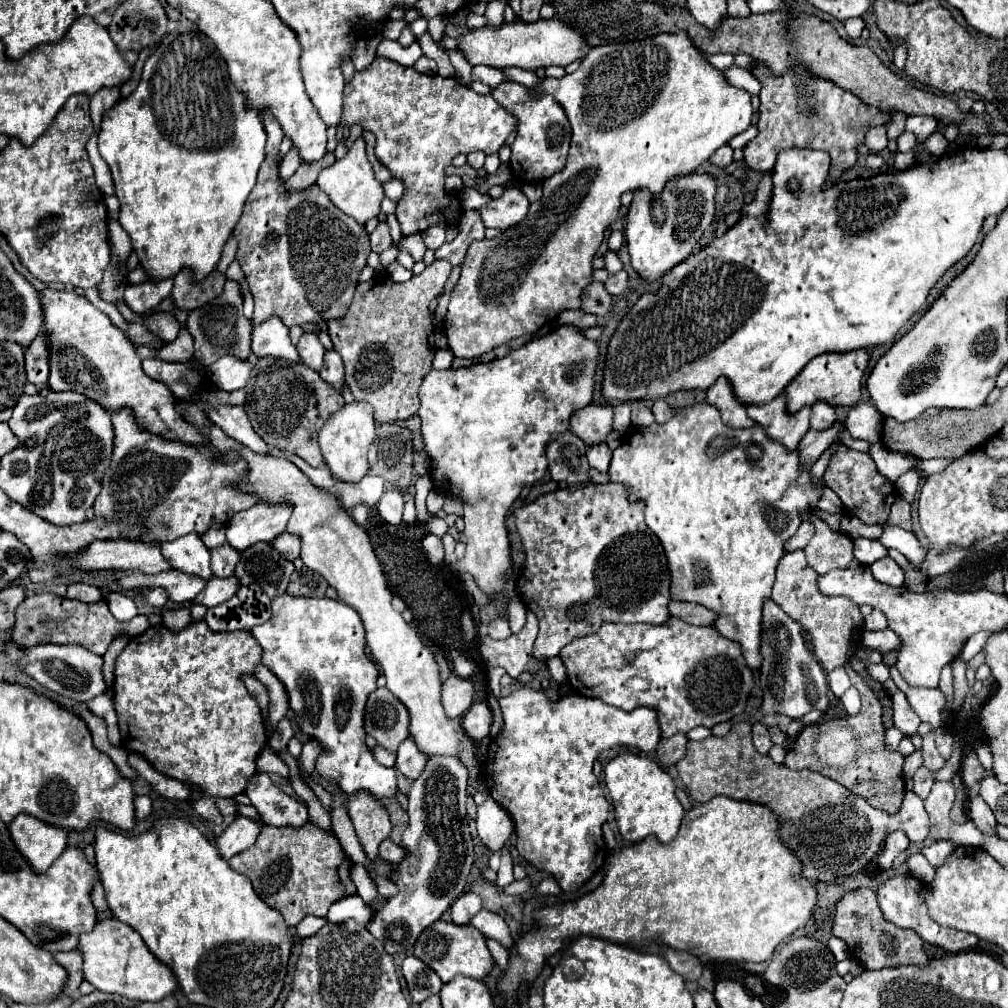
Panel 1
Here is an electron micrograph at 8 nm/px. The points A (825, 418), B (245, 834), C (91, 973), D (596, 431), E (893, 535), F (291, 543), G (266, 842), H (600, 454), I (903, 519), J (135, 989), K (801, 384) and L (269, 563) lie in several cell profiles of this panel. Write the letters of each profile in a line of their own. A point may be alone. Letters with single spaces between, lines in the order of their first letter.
A
B
C J
D
E
F
G
H
I
K
L

